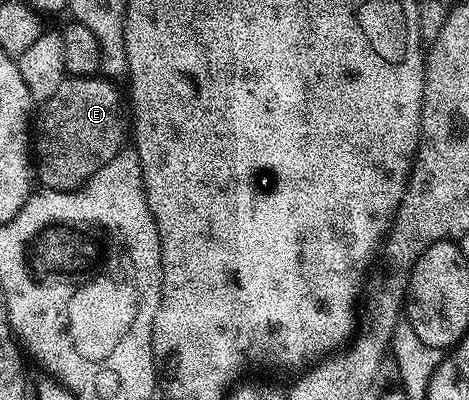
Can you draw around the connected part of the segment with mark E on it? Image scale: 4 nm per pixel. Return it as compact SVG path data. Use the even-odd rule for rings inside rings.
M67 77L54 95L40 104L31 135L31 155L35 160L35 179L42 188L75 191L121 151L127 139L127 123L121 120L117 86L105 77Z

